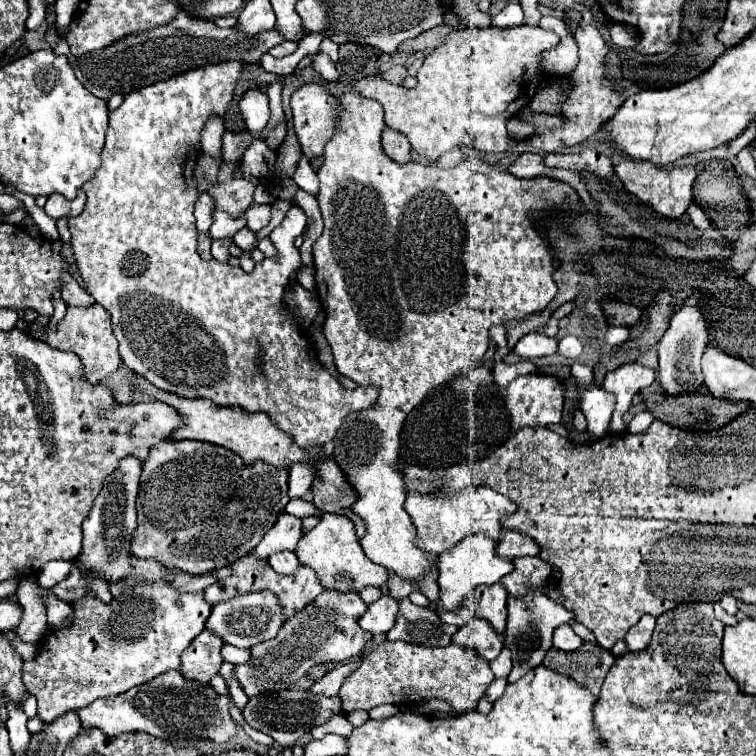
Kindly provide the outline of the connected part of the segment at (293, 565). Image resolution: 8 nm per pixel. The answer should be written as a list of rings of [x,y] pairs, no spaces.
[[[277,552],[269,558],[269,564],[275,572],[279,572],[283,576],[289,576],[299,568],[299,560],[293,552]]]

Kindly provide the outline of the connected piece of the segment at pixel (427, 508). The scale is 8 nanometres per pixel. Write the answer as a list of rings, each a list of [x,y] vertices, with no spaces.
[[[479,486],[473,492],[461,490],[449,500],[437,498],[435,494],[417,494],[417,492],[411,492],[407,496],[407,514],[411,516],[411,522],[417,528],[417,542],[425,552],[431,552],[437,556],[453,548],[465,536],[479,530],[489,534],[491,538],[499,538],[501,536],[499,520],[507,514],[513,514],[515,508],[517,506],[507,496],[501,496],[485,486]]]

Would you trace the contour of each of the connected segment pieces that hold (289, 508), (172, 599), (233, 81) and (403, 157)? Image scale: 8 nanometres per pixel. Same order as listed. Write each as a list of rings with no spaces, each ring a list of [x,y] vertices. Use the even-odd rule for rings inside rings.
[[[290,499],[285,507],[285,512],[300,518],[319,515],[319,510],[311,502],[308,503],[302,499]]]
[[[167,582],[145,584],[143,594],[135,588],[129,596],[113,598],[111,606],[97,600],[93,594],[85,594],[83,600],[73,604],[75,618],[69,628],[49,630],[41,640],[41,650],[35,660],[23,664],[23,684],[27,692],[37,698],[37,716],[43,722],[53,722],[63,712],[89,706],[103,696],[115,696],[153,680],[155,676],[179,668],[181,652],[193,642],[193,638],[205,628],[211,614],[211,606],[203,600],[203,594],[179,594]]]
[[[221,62],[221,64],[213,64],[213,66],[201,66],[199,70],[187,70],[183,74],[177,74],[173,78],[167,78],[163,82],[155,82],[151,86],[139,88],[131,94],[125,96],[123,104],[109,112],[109,128],[105,134],[105,146],[103,146],[103,154],[101,154],[101,166],[99,170],[93,174],[93,178],[89,182],[83,184],[83,192],[87,194],[87,204],[85,210],[69,220],[69,232],[71,232],[71,246],[75,252],[75,260],[77,260],[77,268],[81,272],[81,278],[85,282],[85,290],[95,298],[97,304],[101,304],[109,316],[111,316],[111,324],[113,324],[113,334],[119,340],[119,356],[121,362],[137,372],[139,376],[147,378],[147,382],[151,382],[155,388],[177,394],[181,398],[207,398],[215,404],[221,406],[239,406],[247,412],[265,412],[269,414],[281,430],[285,430],[287,434],[291,434],[295,438],[295,442],[301,448],[311,448],[315,444],[325,444],[327,440],[335,438],[341,422],[345,420],[347,414],[351,412],[359,412],[365,410],[369,406],[375,404],[377,400],[377,388],[375,386],[359,386],[357,390],[345,390],[317,360],[317,352],[309,342],[309,338],[305,334],[301,334],[299,326],[293,322],[291,314],[283,308],[283,292],[285,286],[289,284],[291,274],[301,266],[301,258],[299,258],[299,250],[293,246],[293,240],[297,236],[303,234],[305,230],[305,214],[299,206],[291,206],[291,210],[287,212],[285,220],[271,232],[271,242],[277,248],[277,256],[275,258],[265,258],[263,262],[255,264],[255,270],[251,274],[245,274],[239,266],[229,266],[228,263],[217,262],[215,259],[201,260],[197,254],[197,228],[195,228],[195,216],[193,216],[193,208],[195,202],[199,198],[199,190],[197,190],[197,178],[195,178],[195,165],[201,155],[201,142],[199,142],[199,134],[207,122],[209,116],[219,116],[225,118],[227,110],[229,110],[229,102],[233,100],[233,92],[237,88],[239,76],[243,72],[245,62]],[[259,346],[263,350],[263,358],[257,360],[259,354]]]
[[[385,126],[381,135],[381,143],[383,152],[389,158],[393,158],[397,164],[411,162],[411,144],[405,134]]]

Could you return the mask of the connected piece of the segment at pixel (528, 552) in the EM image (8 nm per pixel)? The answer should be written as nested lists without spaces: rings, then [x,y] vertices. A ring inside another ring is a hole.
[[[507,530],[501,540],[499,540],[499,546],[497,546],[497,552],[503,556],[503,558],[519,558],[519,556],[537,556],[541,552],[541,546],[525,536],[525,534],[519,534],[519,532],[511,532]]]

